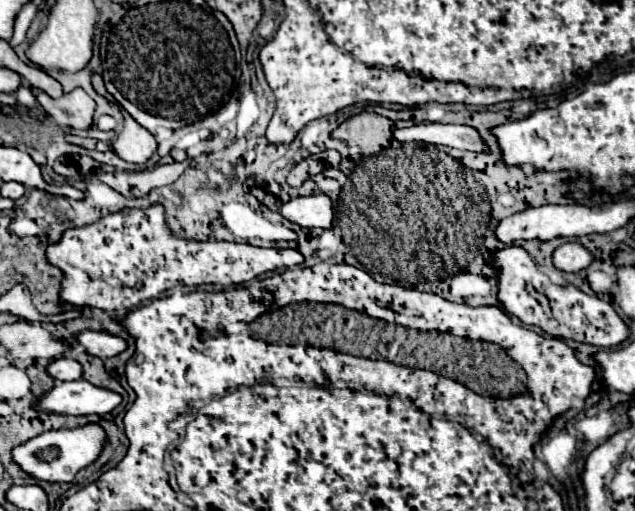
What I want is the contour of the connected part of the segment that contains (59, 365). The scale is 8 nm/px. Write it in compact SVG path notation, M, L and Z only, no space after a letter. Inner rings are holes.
M56 359L48 365L48 375L52 375L58 381L74 381L82 377L82 365L74 359Z

